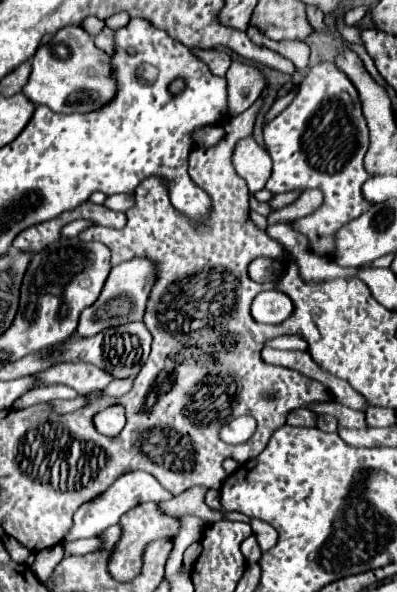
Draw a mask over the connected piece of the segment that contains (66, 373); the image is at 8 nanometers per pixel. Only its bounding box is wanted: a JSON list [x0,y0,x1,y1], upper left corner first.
[46,364,114,394]

